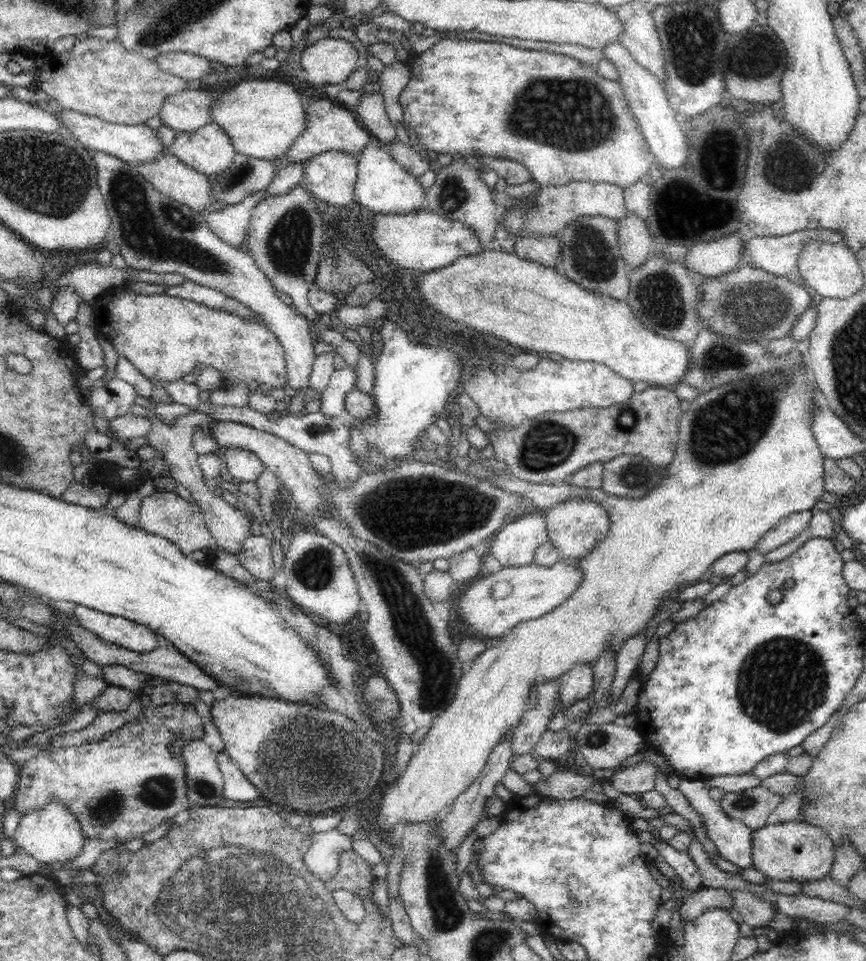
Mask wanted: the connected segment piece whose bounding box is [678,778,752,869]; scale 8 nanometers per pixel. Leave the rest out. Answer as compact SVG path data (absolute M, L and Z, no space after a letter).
M680 780L679 791L688 802L689 807L695 812L701 824L703 824L703 833L705 837L712 842L712 846L716 848L716 852L737 866L737 868L745 869L751 866L751 834L752 830L748 828L742 821L730 818L724 812L722 805L718 801L714 801L710 795L710 791L705 787L705 781L702 780Z

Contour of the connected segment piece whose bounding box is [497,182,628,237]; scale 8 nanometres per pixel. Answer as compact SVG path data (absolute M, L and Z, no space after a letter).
M572 182L566 186L541 187L541 191L535 200L525 200L524 202L538 203L538 208L519 211L518 209L504 208L502 215L498 216L498 222L504 221L507 230L513 235L518 236L556 236L562 225L566 224L571 218L588 215L600 215L613 218L616 222L624 220L628 216L627 208L624 204L623 190L615 184Z

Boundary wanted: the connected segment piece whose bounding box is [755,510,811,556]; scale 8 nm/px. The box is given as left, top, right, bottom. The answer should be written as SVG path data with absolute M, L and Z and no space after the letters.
M804 510L802 512L795 512L794 514L789 514L785 516L772 530L769 530L758 540L755 548L762 555L766 556L784 546L787 542L790 542L793 538L796 538L800 532L807 528L810 522L810 511Z

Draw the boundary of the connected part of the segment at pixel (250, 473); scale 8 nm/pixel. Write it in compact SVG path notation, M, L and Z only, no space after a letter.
M225 449L219 454L225 459L230 476L236 479L238 484L244 482L257 483L266 471L264 464L246 450Z

